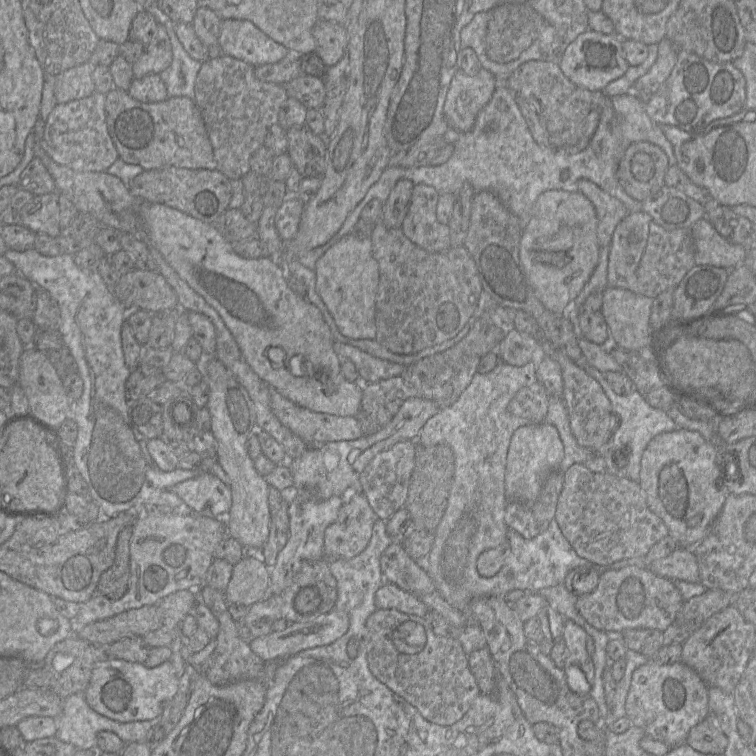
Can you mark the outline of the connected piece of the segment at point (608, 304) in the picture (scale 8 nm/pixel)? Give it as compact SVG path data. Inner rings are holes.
M606 287L601 312L609 328L610 343L633 351L649 347L653 301L627 289Z

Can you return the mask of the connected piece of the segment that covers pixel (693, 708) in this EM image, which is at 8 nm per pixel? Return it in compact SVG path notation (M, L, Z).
M649 660L632 675L625 710L631 725L641 728L646 736L674 748L686 743L691 728L708 715L708 686L698 674L683 664L659 664Z

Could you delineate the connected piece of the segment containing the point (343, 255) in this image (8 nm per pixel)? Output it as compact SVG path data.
M351 233L331 246L315 266L316 292L331 313L340 333L350 339L376 338L376 293L379 266L372 255L370 237L358 238Z

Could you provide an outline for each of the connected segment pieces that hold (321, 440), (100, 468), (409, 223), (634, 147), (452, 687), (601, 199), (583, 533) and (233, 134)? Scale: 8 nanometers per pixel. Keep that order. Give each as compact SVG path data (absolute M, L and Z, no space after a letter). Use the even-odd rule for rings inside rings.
M271 387L269 394L271 409L276 418L308 445L350 441L363 436L354 416L313 412L293 403Z
M31 248L25 250L24 252L8 249L7 252L4 254L4 256L15 266L16 271L18 273L20 273L28 280L30 280L37 288L42 288L47 290L51 294L51 296L56 300L59 306L61 320L60 320L60 326L58 328L58 331L62 336L64 346L69 349L72 356L74 357L78 367L78 374L80 375L83 381L82 396L77 401L72 402L71 417L69 417L75 421L78 428L78 436L73 446L74 463L75 463L76 471L84 478L84 480L86 481L89 487L90 501L95 502L100 507L102 512L102 518L112 518L117 516L120 513L139 510L140 508L145 508L145 507L169 506L171 508L182 508L184 506L184 502L172 491L172 488L180 482L201 475L203 472L198 470L185 470L180 468L176 468L170 472L162 471L154 462L147 449L148 439L136 429L136 427L134 426L134 424L132 423L129 417L128 400L126 398L126 381L130 376L132 370L125 363L125 356L122 350L122 337L121 337L122 326L126 321L128 311L122 306L122 304L114 296L113 292L105 284L98 270L95 271L81 270L74 261L74 255L60 254L58 256L49 257L49 256L44 256L34 248Z
M418 184L412 190L411 202L402 224L404 235L428 252L451 248L450 229L436 217L440 194L431 186Z
M640 141L631 144L619 161L616 177L633 199L643 201L664 185L668 156L657 145Z
M377 609L366 620L366 651L373 676L414 706L428 721L450 726L480 694L461 643L438 636L425 617L396 609Z
M580 179L577 190L586 196L594 205L597 215L597 240L601 247L610 246L617 224L629 211L617 198L602 190L595 183Z
M573 464L563 474L563 488L558 498L555 519L563 536L578 556L595 565L606 566L629 558L644 558L669 531L661 518L646 503L639 482L610 473L592 472L584 464Z
M221 54L202 61L194 101L201 111L218 171L236 180L251 170L250 157L264 144L268 129L278 123L279 110L287 98L283 85L259 80L255 66L243 60Z

